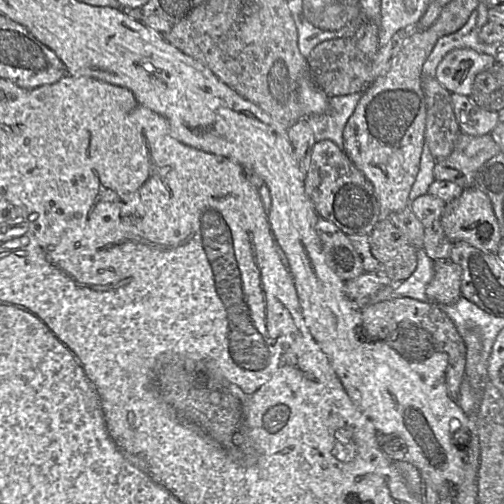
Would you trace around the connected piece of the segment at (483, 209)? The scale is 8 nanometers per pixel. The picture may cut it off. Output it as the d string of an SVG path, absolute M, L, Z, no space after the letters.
M475 187L464 188L460 196L446 202L439 221L452 242L464 242L484 252L497 252L502 240L501 227L489 197Z

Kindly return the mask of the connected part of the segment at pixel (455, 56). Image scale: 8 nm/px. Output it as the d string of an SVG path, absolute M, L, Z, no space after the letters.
M469 48L454 49L440 61L434 77L451 93L469 96L476 75L495 63L491 55Z

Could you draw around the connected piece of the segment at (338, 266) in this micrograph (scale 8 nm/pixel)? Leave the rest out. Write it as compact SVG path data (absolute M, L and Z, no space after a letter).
M319 216L315 230L328 265L341 280L352 280L364 272L362 257L355 250L348 235Z

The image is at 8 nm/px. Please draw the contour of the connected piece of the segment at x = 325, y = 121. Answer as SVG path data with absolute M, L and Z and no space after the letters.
M362 93L333 96L329 98L329 109L321 115L305 117L316 141L330 140L339 148L343 147L343 131L353 114Z

